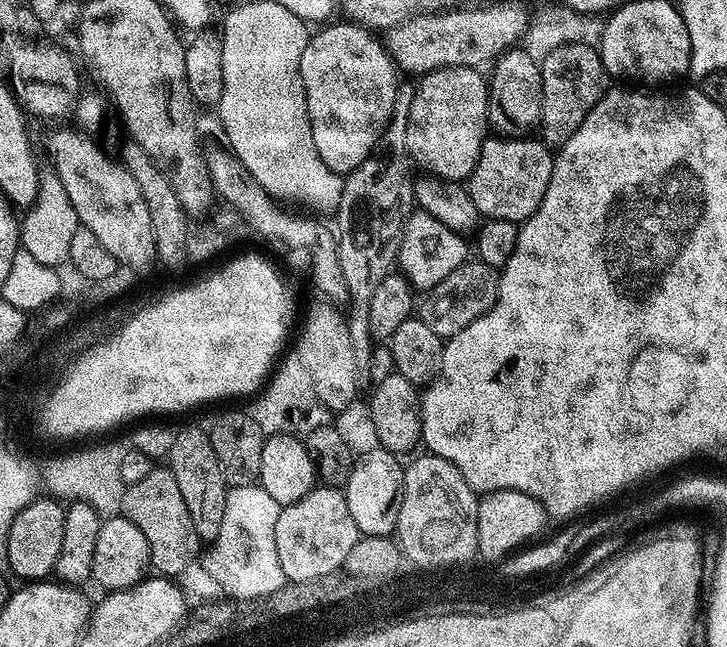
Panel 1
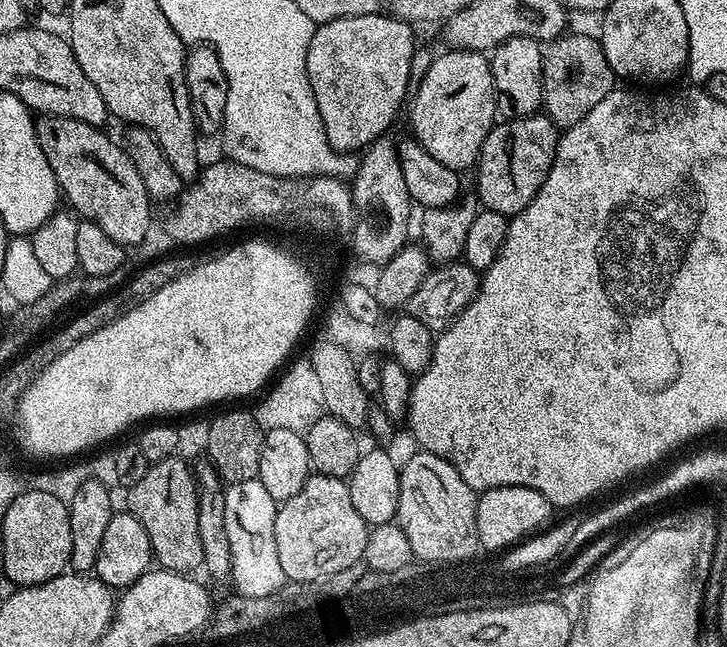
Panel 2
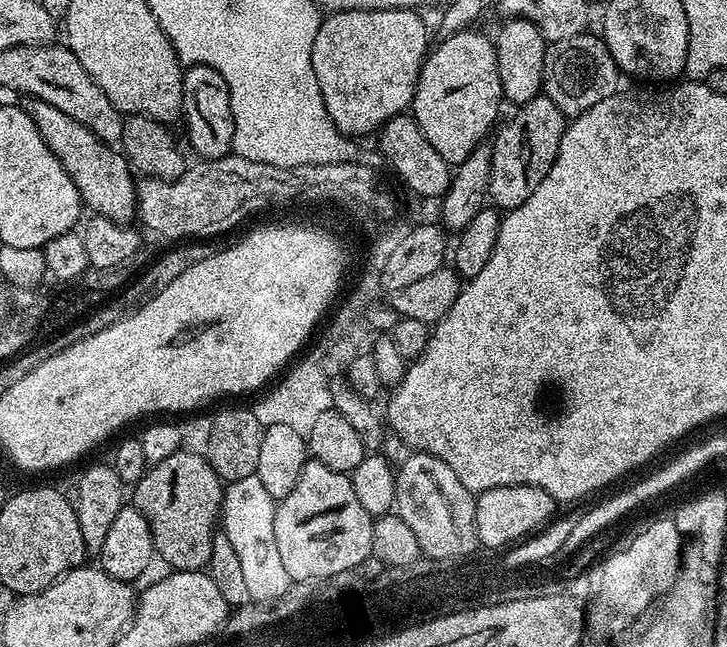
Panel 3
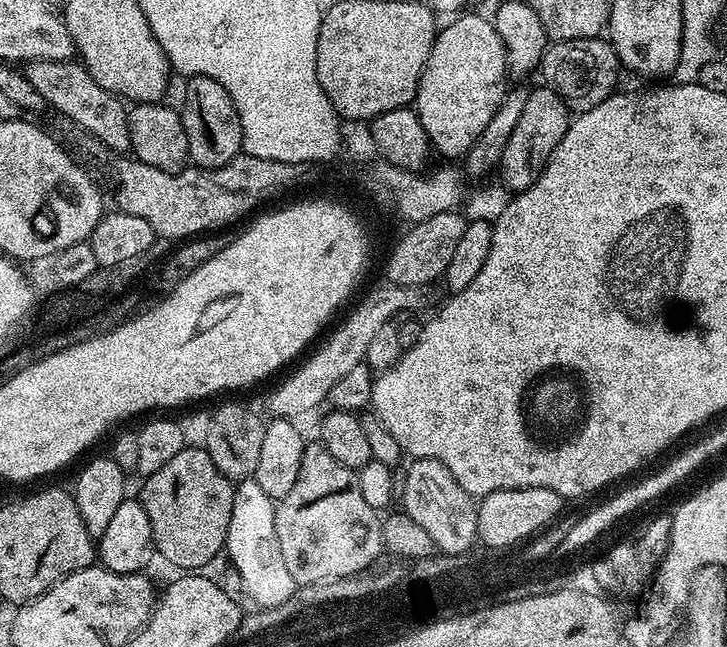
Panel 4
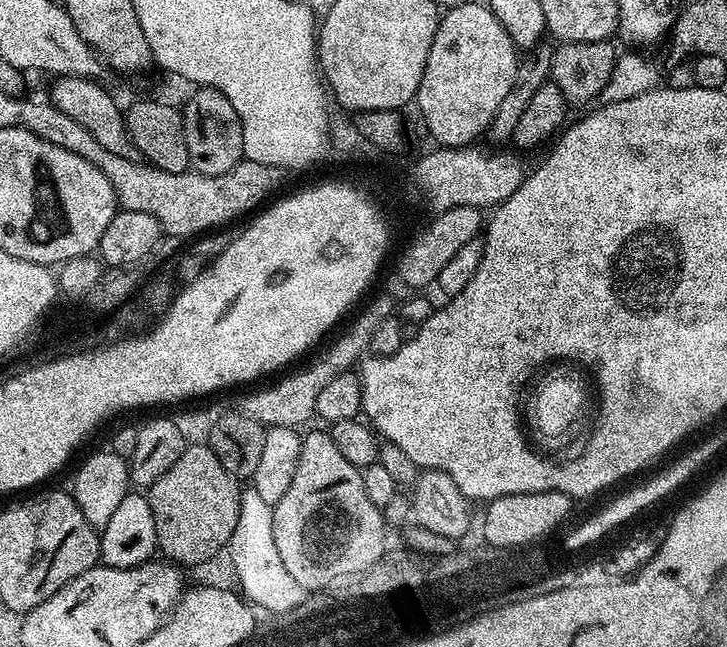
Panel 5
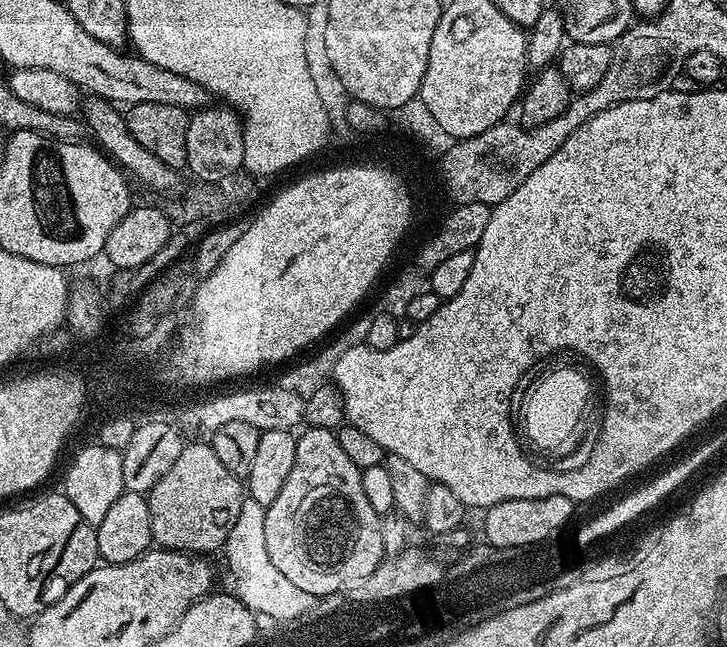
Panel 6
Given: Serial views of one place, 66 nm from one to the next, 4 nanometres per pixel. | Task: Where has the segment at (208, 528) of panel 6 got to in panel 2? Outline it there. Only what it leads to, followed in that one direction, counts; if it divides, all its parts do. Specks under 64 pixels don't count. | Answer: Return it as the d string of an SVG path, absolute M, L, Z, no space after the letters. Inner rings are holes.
M178 455L171 456L165 460L159 460L156 464L149 464L146 470L146 475L141 478L132 488L127 489L128 505L126 511L134 518L138 518L138 522L142 522L143 528L146 530L146 538L150 538L150 546L152 547L152 555L155 563L161 568L166 568L170 572L182 572L185 574L195 573L195 568L199 569L203 565L201 535L198 534L198 508L199 498L197 496L197 478L194 475L193 469L190 467L189 461Z

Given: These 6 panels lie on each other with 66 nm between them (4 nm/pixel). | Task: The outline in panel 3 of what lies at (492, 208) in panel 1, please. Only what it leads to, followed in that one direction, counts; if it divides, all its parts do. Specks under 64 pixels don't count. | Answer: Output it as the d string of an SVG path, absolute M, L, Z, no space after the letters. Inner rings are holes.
M543 94L519 105L513 112L516 113L495 129L490 140L492 161L488 195L491 203L500 210L522 206L522 202L526 202L526 198L538 190L538 182L550 174L550 166L554 166L558 158L558 146L562 146L566 127L566 117L562 110L558 110L558 106L554 106L554 102L550 102L550 98Z

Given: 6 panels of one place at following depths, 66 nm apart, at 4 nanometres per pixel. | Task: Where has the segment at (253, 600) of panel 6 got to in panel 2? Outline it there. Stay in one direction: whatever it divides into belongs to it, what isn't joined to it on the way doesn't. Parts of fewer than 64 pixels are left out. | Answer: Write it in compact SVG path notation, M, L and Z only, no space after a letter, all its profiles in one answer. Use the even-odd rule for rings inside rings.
M260 479L229 484L223 489L227 537L230 540L232 559L231 583L241 596L262 598L274 594L286 583L282 562L278 562L278 546L274 542L274 518L277 501L266 494L266 486Z

